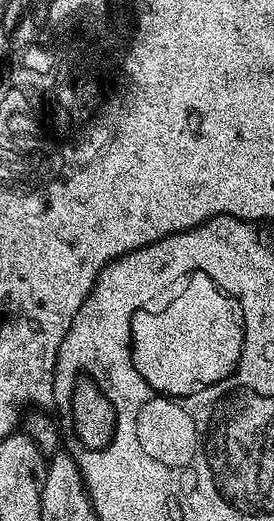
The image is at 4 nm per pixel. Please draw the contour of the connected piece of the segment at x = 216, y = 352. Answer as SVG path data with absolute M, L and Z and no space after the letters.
M197 276L193 278L193 282L189 284L187 292L169 308L165 310L163 314L135 314L131 319L131 357L134 360L134 365L137 367L137 372L145 378L145 382L148 386L154 389L155 392L160 395L165 395L169 398L175 398L181 392L187 392L191 390L193 386L204 388L209 385L213 385L218 381L225 379L227 376L234 372L236 365L239 362L241 350L244 344L244 316L241 310L240 304L232 296L227 295L221 288L211 286L203 276Z

